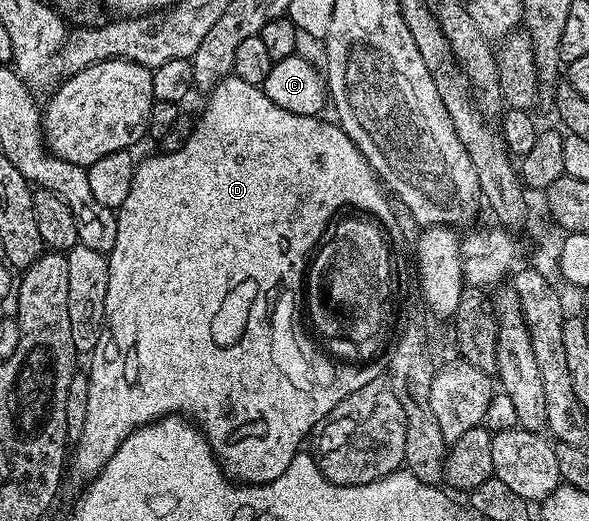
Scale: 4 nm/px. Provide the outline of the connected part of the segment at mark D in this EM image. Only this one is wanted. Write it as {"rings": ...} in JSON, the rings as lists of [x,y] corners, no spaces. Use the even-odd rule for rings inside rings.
{"rings":[[[236,75],[226,76],[215,88],[212,89],[207,97],[208,105],[204,108],[204,117],[195,121],[190,138],[182,150],[173,152],[157,151],[156,156],[148,156],[145,160],[141,159],[134,170],[134,182],[130,182],[130,194],[126,194],[126,202],[116,212],[118,222],[118,239],[114,242],[114,250],[107,253],[108,269],[110,270],[110,286],[106,286],[106,310],[104,311],[104,329],[98,338],[98,346],[90,354],[92,365],[86,368],[89,378],[89,398],[87,399],[86,422],[83,423],[82,434],[74,441],[76,453],[71,453],[70,468],[80,476],[94,478],[110,462],[110,458],[122,446],[122,442],[134,430],[142,426],[152,424],[155,420],[160,420],[163,416],[175,416],[177,414],[189,419],[197,428],[203,432],[204,437],[216,455],[216,461],[224,469],[224,475],[233,482],[241,484],[269,484],[290,466],[290,462],[296,457],[297,452],[301,451],[304,439],[311,437],[317,431],[319,425],[324,423],[324,419],[354,390],[362,390],[366,382],[374,382],[385,375],[386,365],[389,360],[390,338],[392,332],[392,308],[394,309],[394,261],[392,262],[392,252],[402,248],[398,232],[398,223],[395,217],[393,201],[386,191],[381,179],[376,175],[376,171],[369,166],[366,158],[358,150],[358,146],[340,128],[339,123],[331,119],[322,120],[317,116],[303,116],[302,114],[292,114],[287,110],[282,110],[281,106],[276,106],[264,93],[263,87],[242,82],[242,78]]]}

